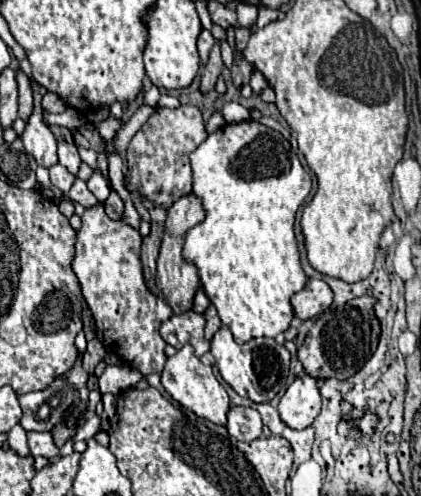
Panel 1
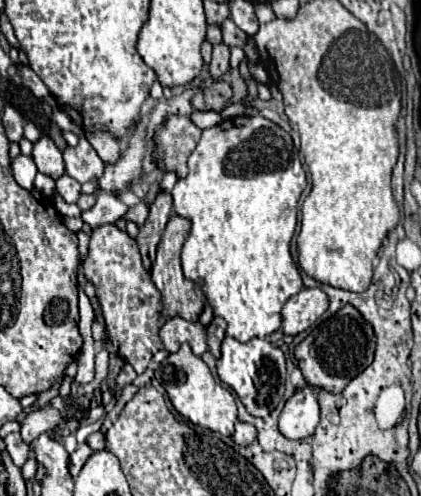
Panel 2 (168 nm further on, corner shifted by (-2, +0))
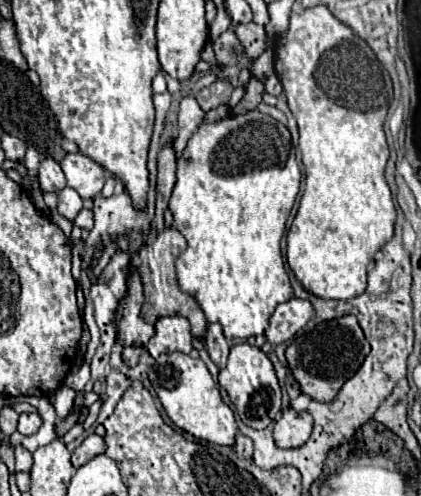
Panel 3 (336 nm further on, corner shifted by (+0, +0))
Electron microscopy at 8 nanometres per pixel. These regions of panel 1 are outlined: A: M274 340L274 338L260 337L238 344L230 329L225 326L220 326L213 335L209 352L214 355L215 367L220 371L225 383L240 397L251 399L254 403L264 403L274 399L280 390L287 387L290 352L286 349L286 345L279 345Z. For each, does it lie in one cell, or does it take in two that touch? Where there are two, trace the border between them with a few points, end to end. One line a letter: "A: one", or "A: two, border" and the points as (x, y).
A: one

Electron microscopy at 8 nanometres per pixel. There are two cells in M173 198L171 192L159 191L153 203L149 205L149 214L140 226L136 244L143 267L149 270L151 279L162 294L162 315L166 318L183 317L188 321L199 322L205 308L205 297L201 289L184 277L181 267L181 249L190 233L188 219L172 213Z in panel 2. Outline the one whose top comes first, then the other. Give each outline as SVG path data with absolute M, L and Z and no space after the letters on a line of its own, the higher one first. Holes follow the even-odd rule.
M159 191L153 203L149 205L149 214L140 226L136 244L146 270L152 268L157 246L172 214L173 198L171 192Z
M171 214L158 243L157 252L149 272L154 285L162 294L162 315L166 318L183 317L188 321L199 322L206 304L205 297L196 284L184 277L181 267L181 249L190 233L190 228L191 224L188 219Z

